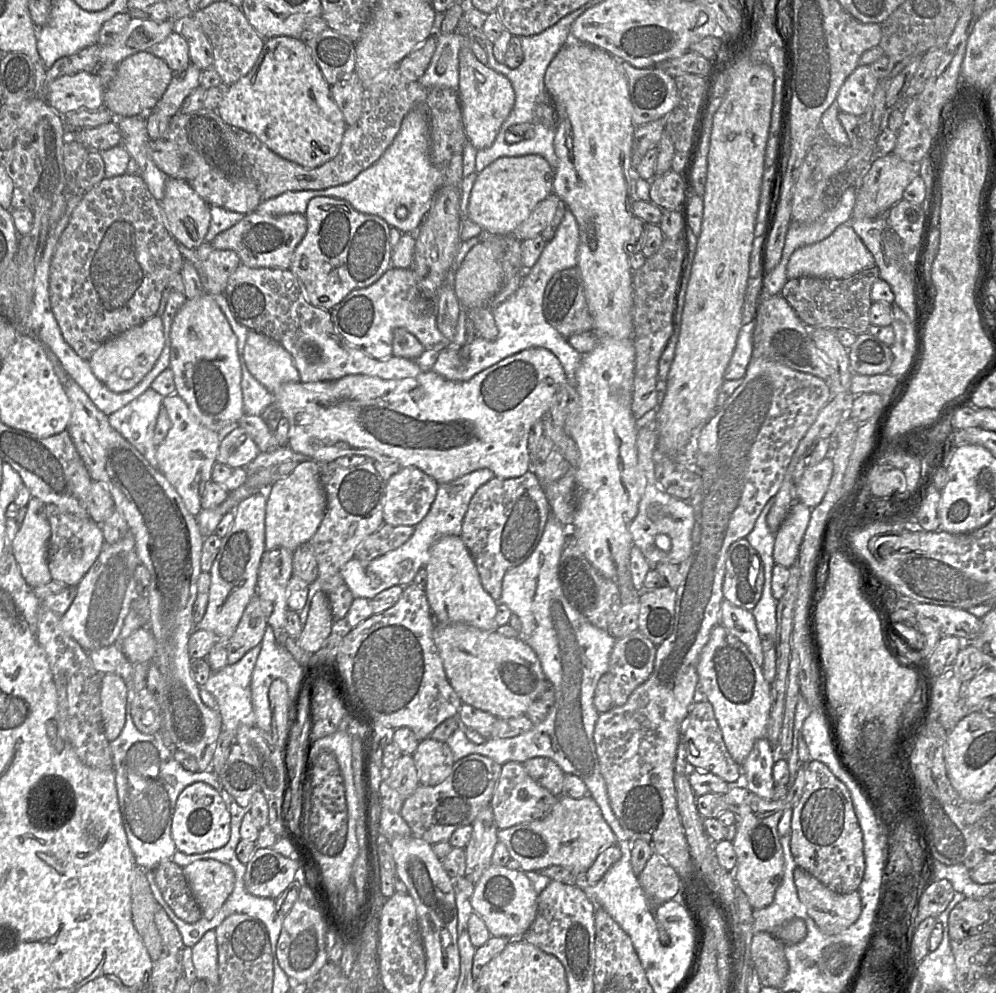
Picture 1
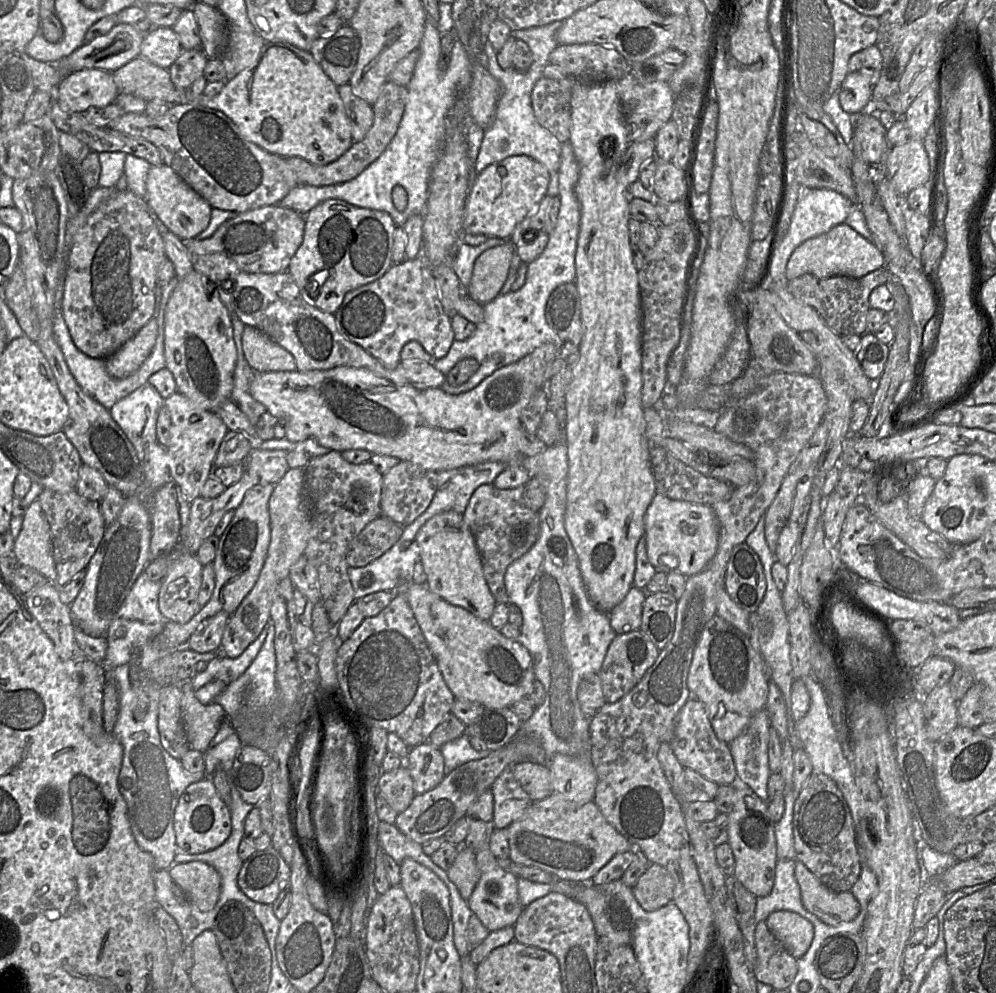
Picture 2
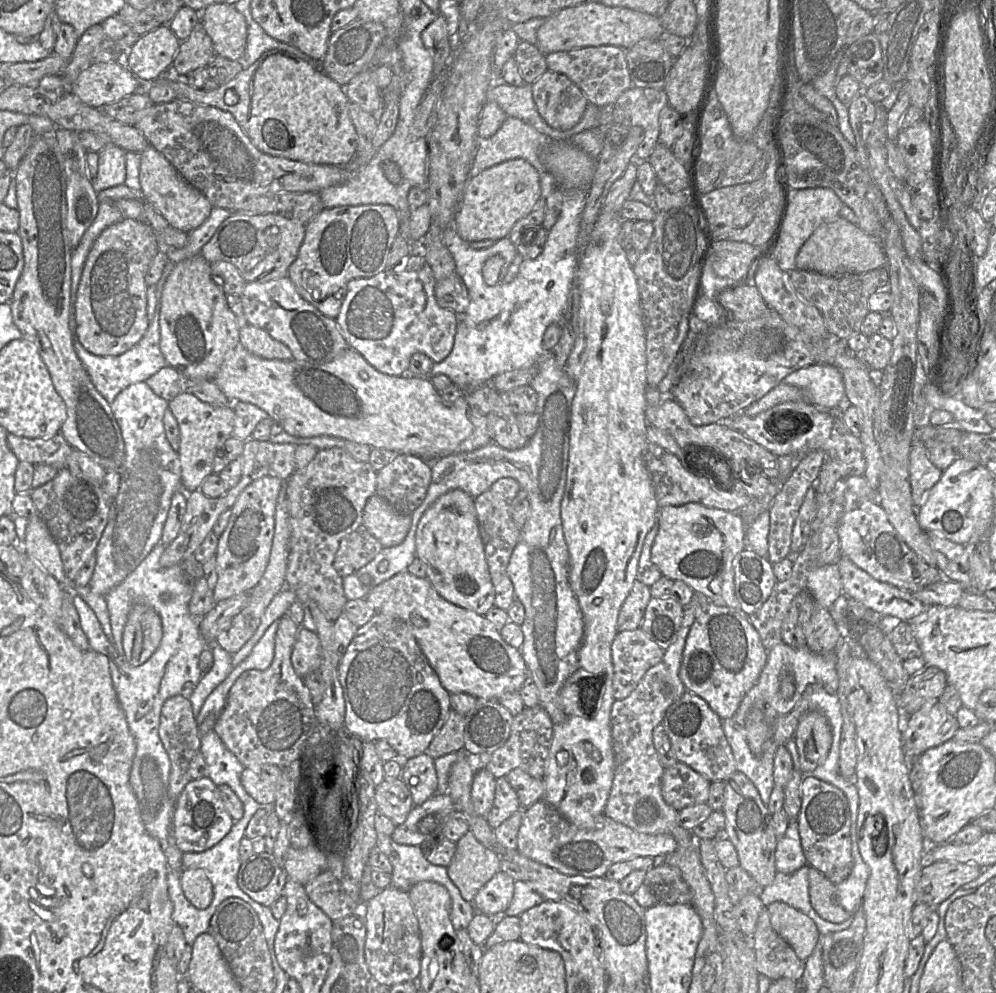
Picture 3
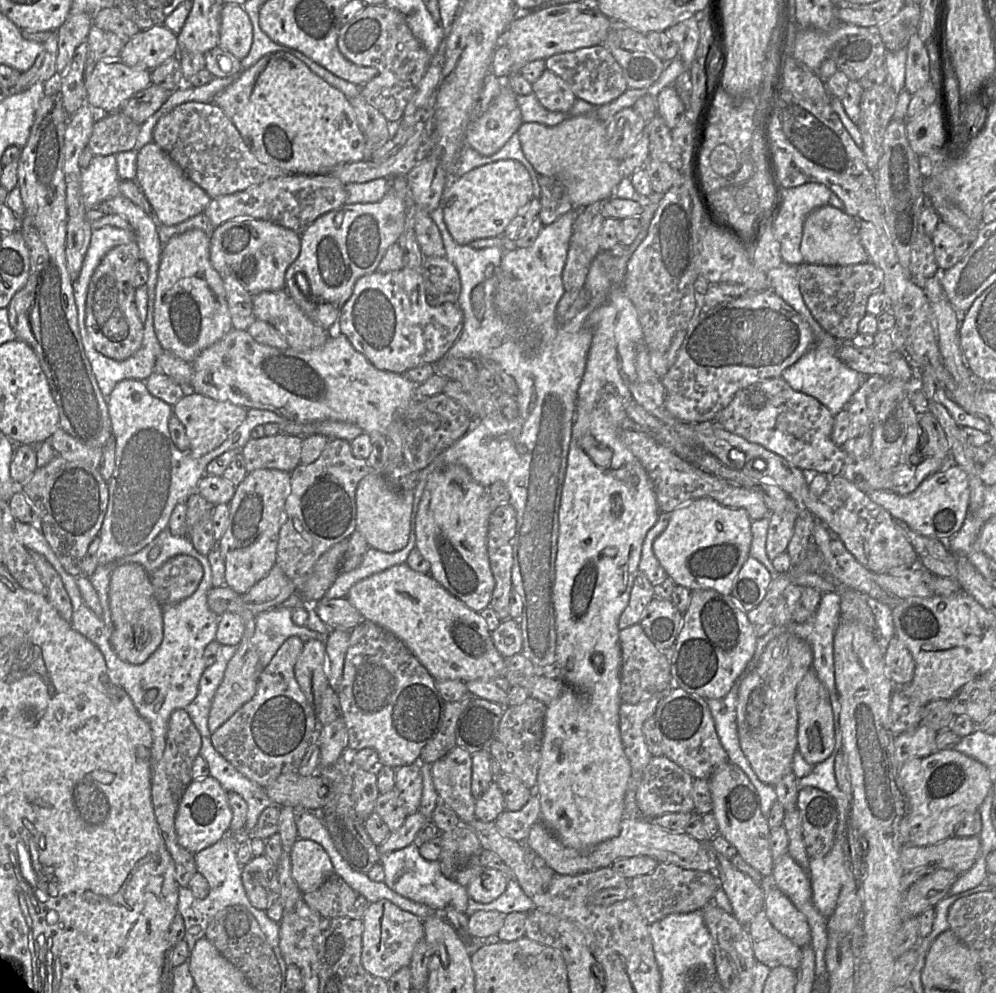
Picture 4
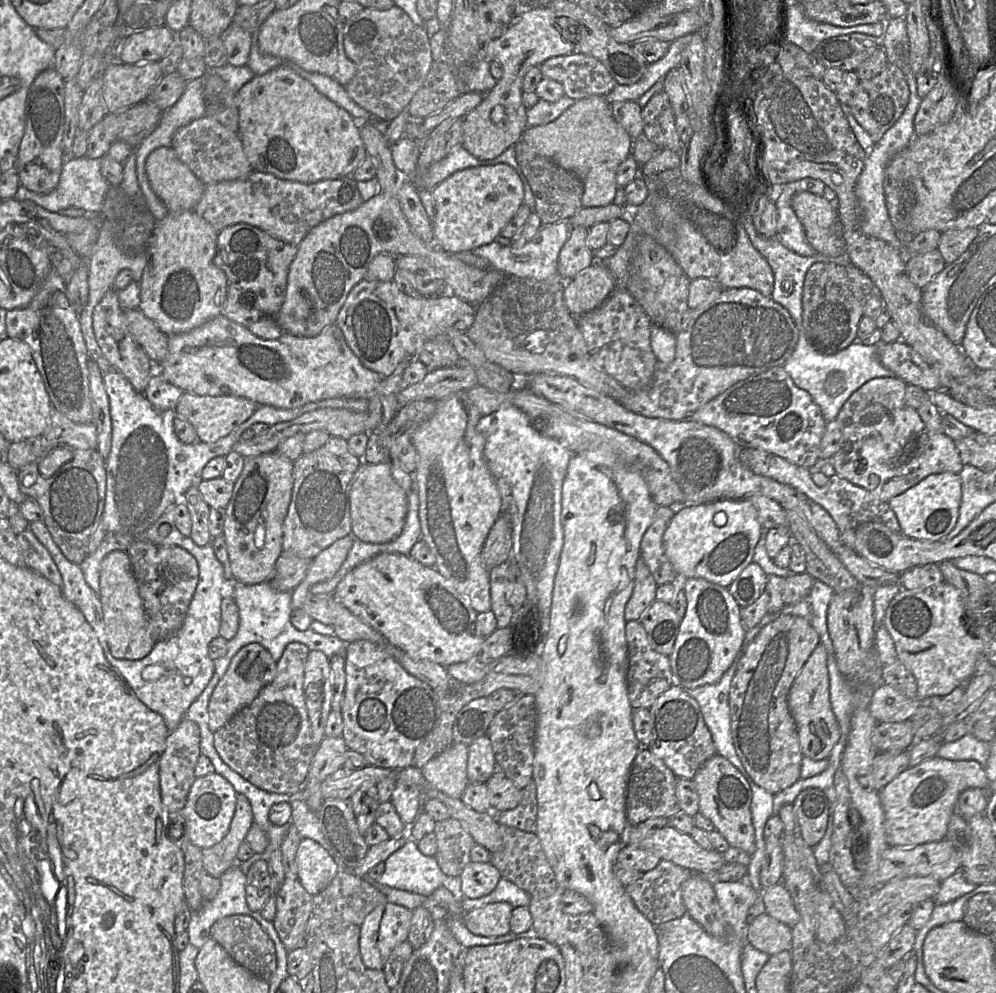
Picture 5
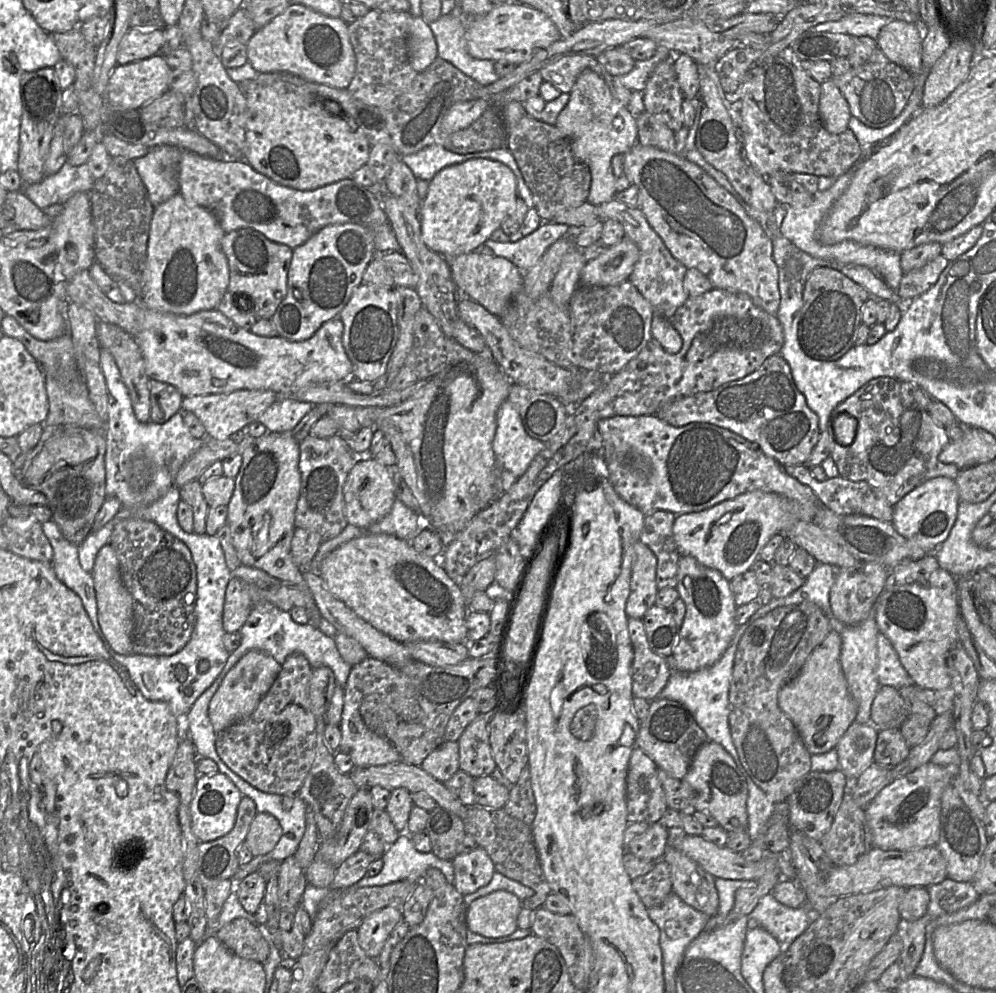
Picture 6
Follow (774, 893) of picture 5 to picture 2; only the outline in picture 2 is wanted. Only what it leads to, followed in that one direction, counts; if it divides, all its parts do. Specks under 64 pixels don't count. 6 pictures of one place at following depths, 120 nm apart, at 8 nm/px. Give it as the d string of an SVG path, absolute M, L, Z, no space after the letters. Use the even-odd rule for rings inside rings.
M778 910L765 920L768 929L794 958L802 957L814 935L812 923L796 912Z

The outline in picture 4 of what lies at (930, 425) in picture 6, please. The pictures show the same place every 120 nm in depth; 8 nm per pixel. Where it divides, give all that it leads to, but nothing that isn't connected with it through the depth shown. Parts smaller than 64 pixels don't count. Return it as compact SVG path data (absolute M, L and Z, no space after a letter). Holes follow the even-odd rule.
M879 375L868 376L843 408L849 413L850 426L848 440L841 446L845 453L845 462L839 475L854 483L865 493L873 490L890 490L899 495L907 495L915 491L927 477L944 469L949 464L954 464L954 462L951 460L951 455L947 459L927 457L920 462L919 454L926 448L927 437L919 424L918 414L910 402L909 396L905 396L903 399L903 410L906 418L907 434L899 463L893 469L881 469L878 466L873 459L871 450L872 424L867 399L870 394L883 387L886 381L885 378Z

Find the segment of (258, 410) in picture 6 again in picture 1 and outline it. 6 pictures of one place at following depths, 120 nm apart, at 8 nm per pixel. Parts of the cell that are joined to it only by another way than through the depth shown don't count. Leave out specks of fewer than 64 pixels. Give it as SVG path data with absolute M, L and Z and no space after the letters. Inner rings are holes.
M176 393L163 397L162 406L167 410L170 428L165 440L157 446L157 469L177 490L190 514L196 517L202 510L202 490L211 481L212 469L217 462L221 434L202 425Z

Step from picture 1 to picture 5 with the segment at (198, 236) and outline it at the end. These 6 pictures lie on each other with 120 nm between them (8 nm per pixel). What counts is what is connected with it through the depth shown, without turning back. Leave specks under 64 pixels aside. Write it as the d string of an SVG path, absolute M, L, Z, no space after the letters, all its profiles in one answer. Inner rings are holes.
M171 147L153 150L146 159L145 171L151 189L169 213L194 210L205 191L205 185Z

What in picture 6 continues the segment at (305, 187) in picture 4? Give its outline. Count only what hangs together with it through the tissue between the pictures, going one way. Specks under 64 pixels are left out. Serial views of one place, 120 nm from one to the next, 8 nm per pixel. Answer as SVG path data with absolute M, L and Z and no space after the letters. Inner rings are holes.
M182 150L178 163L179 193L190 205L201 206L210 211L225 233L241 228L252 228L276 243L292 249L300 246L328 225L354 223L368 228L374 236L376 253L398 252L401 246L382 208L381 201L368 188L351 178L328 184L315 190L301 191L278 184L254 170L245 160L214 159Z

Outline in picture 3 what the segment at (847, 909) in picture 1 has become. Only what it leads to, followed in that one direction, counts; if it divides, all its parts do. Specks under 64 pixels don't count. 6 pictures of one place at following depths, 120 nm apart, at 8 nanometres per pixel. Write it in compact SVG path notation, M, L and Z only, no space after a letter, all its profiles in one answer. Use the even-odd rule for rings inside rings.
M813 867L808 871L808 883L810 903L822 919L842 923L852 916L839 904L836 885Z

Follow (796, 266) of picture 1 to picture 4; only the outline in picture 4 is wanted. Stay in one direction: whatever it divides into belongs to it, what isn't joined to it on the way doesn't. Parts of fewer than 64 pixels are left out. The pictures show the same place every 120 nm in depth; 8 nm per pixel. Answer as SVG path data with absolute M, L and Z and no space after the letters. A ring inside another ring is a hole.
M830 204L813 210L806 217L800 252L804 262L813 265L847 266L869 262L856 222L845 211Z

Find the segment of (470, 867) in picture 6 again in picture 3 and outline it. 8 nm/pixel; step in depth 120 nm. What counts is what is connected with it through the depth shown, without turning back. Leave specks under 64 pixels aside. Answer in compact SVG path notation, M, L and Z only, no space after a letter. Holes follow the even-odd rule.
M497 872L472 900L475 909L491 917L500 917L508 908L514 893L514 882L509 875Z

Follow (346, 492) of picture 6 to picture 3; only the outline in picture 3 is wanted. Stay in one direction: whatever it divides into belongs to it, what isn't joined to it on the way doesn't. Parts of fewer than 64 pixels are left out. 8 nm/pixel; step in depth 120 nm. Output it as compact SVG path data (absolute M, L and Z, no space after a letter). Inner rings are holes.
M373 494L363 510L362 525L383 548L401 544L411 526L412 514L397 511L383 497Z

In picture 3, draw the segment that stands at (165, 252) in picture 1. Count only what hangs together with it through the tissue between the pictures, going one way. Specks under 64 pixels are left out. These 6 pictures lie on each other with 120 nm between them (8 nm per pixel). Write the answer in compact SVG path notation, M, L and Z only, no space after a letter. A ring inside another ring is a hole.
M125 218L122 221L113 224L106 228L99 237L95 240L89 254L86 258L83 272L81 275L80 283L78 286L76 300L73 305L74 316L76 321L76 327L74 332L74 337L81 343L81 345L90 353L96 356L118 356L124 352L130 350L135 346L145 335L150 321L147 318L147 288L145 283L145 275L149 269L155 256L160 251L160 247L157 241L157 233L152 229L152 227L145 221L140 221L131 218Z

